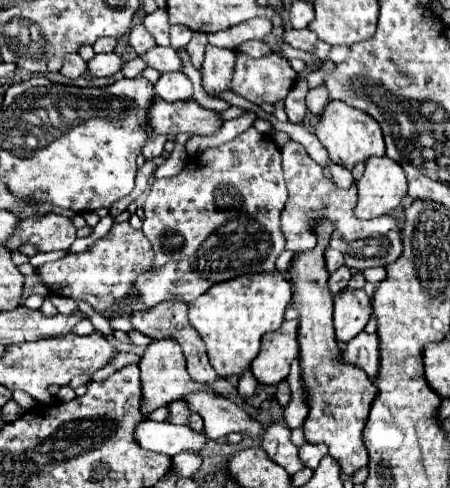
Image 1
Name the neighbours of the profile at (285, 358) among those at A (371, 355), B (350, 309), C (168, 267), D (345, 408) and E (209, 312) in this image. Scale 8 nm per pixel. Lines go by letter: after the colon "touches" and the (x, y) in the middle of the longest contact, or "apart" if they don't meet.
A: apart
B: apart
C: apart
D: touches (297, 338)
E: touches (260, 341)

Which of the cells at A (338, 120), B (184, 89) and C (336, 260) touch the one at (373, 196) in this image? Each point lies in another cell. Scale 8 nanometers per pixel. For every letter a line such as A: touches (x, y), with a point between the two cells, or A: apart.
A: touches (375, 155)
B: apart
C: apart

